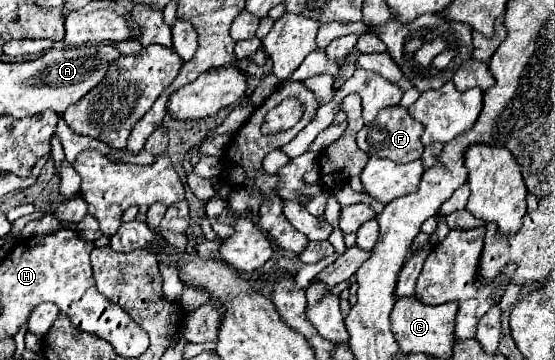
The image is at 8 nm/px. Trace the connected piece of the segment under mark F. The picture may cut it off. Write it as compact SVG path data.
M393 106L393 108L381 110L371 126L363 126L359 130L357 144L369 156L389 158L389 160L393 160L397 164L407 164L407 162L413 162L413 160L421 158L421 154L423 154L423 148L425 148L423 142L421 142L423 130L425 128L421 124L417 124L403 106Z

